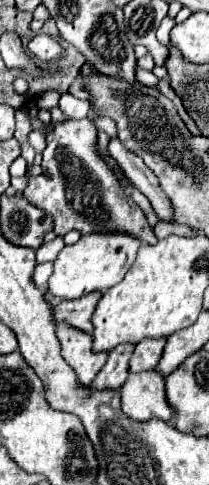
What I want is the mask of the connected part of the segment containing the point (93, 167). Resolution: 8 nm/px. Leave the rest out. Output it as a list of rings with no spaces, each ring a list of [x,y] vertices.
[[[87,118],[83,120],[69,120],[65,124],[53,124],[55,130],[49,134],[49,144],[42,152],[42,175],[30,177],[23,196],[34,206],[45,210],[53,216],[55,222],[55,234],[65,236],[69,230],[77,230],[81,234],[93,234],[93,232],[131,232],[131,236],[137,236],[145,244],[157,244],[157,236],[149,228],[143,210],[121,192],[119,180],[113,176],[109,166],[97,156],[95,144],[97,144],[97,128]]]

